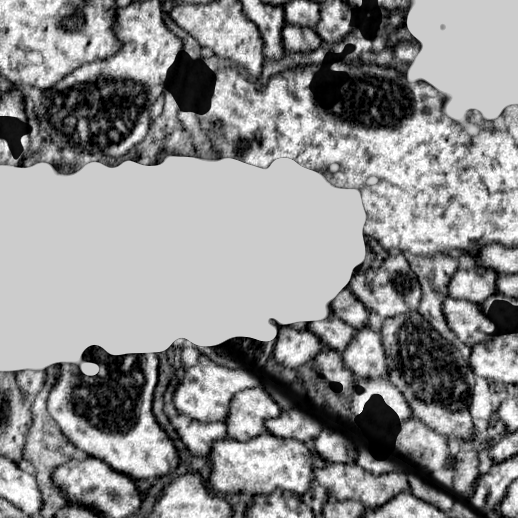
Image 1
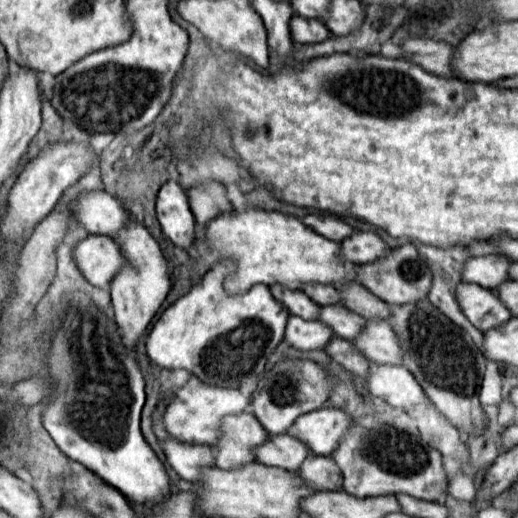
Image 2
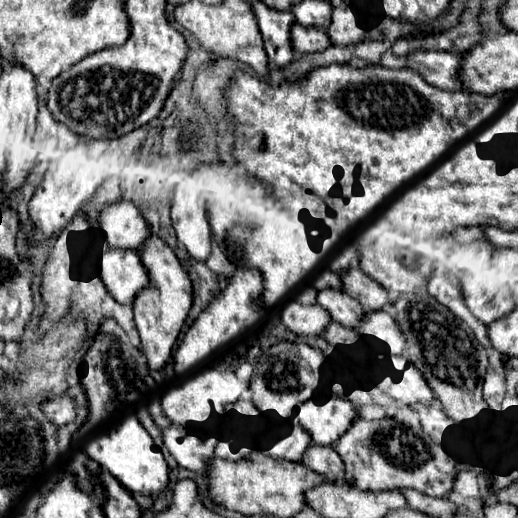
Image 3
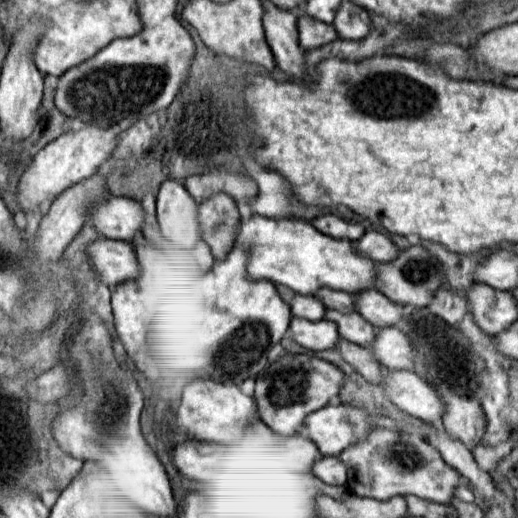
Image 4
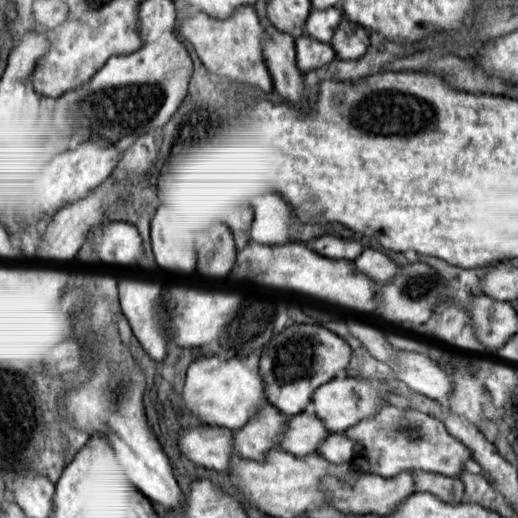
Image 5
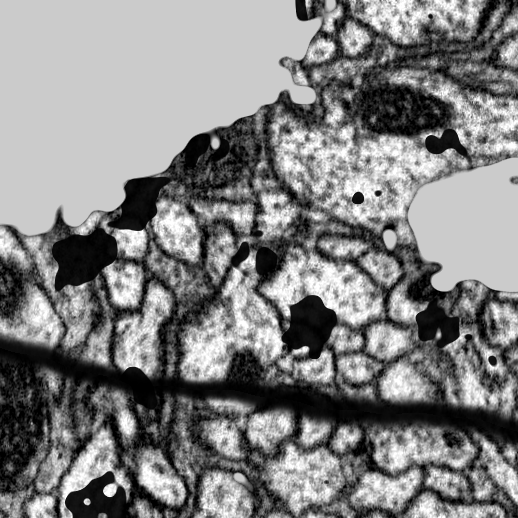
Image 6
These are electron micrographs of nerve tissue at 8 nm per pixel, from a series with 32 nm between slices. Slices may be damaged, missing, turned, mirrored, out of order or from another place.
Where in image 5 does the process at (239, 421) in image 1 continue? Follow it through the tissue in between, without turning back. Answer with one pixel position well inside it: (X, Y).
(262, 433)

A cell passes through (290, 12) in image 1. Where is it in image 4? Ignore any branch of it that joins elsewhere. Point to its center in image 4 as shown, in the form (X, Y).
(323, 7)

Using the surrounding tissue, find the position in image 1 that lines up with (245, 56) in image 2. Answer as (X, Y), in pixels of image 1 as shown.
(239, 65)

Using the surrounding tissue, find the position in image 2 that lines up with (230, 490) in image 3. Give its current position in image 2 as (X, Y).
(231, 500)

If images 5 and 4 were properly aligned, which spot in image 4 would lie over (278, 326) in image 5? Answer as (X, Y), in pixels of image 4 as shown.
(273, 355)

